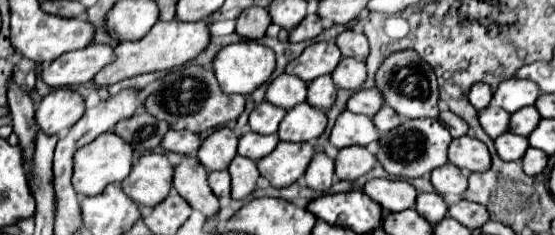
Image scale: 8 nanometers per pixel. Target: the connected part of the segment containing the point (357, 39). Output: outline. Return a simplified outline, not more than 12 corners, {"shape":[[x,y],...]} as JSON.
{"shape":[[345,31],[337,47],[345,57],[365,59],[369,41],[363,33]]}

